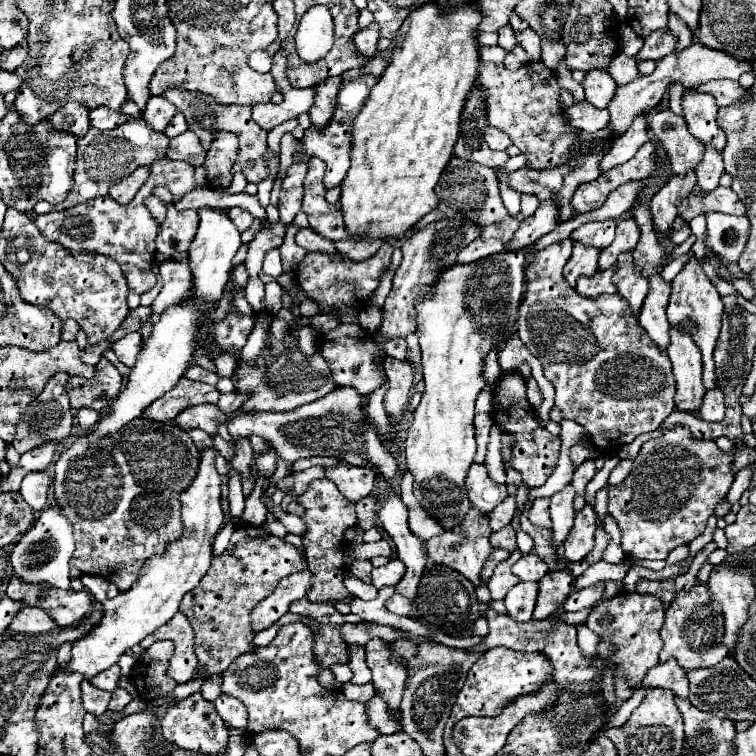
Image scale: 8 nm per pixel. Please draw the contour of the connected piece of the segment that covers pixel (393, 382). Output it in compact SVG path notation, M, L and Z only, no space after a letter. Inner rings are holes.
M391 356L383 362L387 378L389 378L389 390L385 394L385 410L393 414L395 420L403 416L403 410L409 402L411 388L413 388L413 368L409 362L395 360Z

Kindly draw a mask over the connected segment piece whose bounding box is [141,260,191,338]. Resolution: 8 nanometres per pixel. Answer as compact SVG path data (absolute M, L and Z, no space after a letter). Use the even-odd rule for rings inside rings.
M165 260L159 266L159 274L163 278L163 288L161 288L155 304L151 306L151 310L153 310L151 320L141 328L143 338L147 338L151 334L151 326L161 316L161 312L165 312L167 306L183 300L187 296L187 292L191 292L191 270L187 268L185 262Z

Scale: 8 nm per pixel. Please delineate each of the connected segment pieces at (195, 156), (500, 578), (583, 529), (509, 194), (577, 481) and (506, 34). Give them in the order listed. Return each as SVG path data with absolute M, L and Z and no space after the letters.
M187 130L169 142L167 158L183 160L183 162L189 162L191 166L201 166L205 160L205 150L203 150L199 138L195 136L195 132Z
M515 550L515 552L511 552L511 556L509 556L507 560L503 560L503 562L497 564L493 576L491 576L489 582L487 582L493 600L503 600L503 596L509 592L509 588L513 588L513 586L519 582L519 578L513 576L511 566L513 566L521 556L523 556L523 552L521 552L521 550Z
M587 504L581 512L575 516L575 528L571 530L567 542L565 542L565 558L569 562L579 562L583 560L591 550L593 550L593 536L595 536L595 524L597 516L593 508Z
M499 180L499 190L501 190L501 200L505 204L505 208L511 212L511 214L517 214L519 212L519 198L521 194L513 188L507 188L509 184L505 180Z
M587 460L587 462L583 462L577 470L575 470L575 474L573 474L573 480L571 480L571 484L575 486L575 490L577 490L577 496L575 496L575 508L579 510L579 508L583 508L583 504L585 504L585 486L587 486L587 482L595 476L595 462L593 460Z
M511 26L499 30L499 46L503 50L507 50L507 52L511 52L517 46L517 40L515 40L515 34L513 34L513 28Z

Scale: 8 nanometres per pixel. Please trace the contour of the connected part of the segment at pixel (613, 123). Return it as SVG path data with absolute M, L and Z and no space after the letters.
M693 42L689 48L685 48L681 52L671 52L669 56L657 60L657 68L655 68L653 74L641 76L637 80L617 88L617 94L609 104L609 112L611 112L609 128L613 132L617 132L617 136L621 136L629 128L631 120L635 116L643 114L643 112L653 110L661 102L661 96L665 94L665 90L675 82L683 84L685 88L693 88L693 86L699 86L703 82L719 80L719 78L737 80L747 70L751 70L751 64L739 64L739 60L735 60L733 56L727 56L727 52L715 52L715 50L711 50L711 48L703 46L703 44Z

